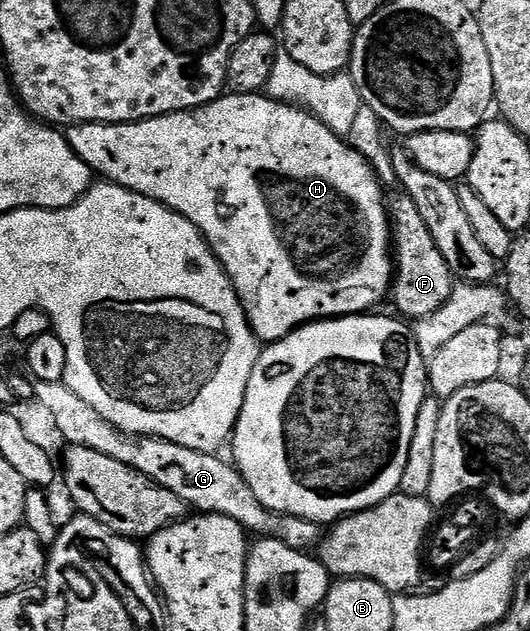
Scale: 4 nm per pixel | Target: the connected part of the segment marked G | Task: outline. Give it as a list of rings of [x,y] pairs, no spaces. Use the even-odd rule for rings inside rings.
[[[32,382],[35,401],[44,405],[52,422],[64,433],[68,446],[94,448],[102,452],[102,456],[110,456],[110,460],[118,460],[118,464],[126,464],[147,478],[152,478],[162,488],[170,488],[174,496],[178,496],[193,511],[205,514],[221,514],[234,520],[245,530],[260,538],[273,538],[282,541],[292,549],[312,552],[319,547],[322,537],[322,526],[319,522],[311,522],[302,516],[279,514],[267,510],[250,492],[250,484],[240,475],[231,461],[223,462],[216,452],[186,448],[182,444],[174,444],[165,438],[145,438],[135,434],[123,434],[114,428],[82,396],[70,392],[63,382]],[[256,533],[256,534],[255,534]]]

